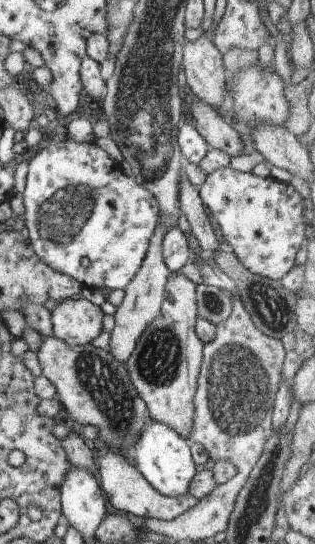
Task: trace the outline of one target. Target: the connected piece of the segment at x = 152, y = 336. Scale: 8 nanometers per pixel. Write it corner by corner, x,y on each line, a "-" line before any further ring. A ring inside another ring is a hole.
173,272
167,278
158,315
142,331
134,351
124,363
131,384
145,403
149,419
165,423
186,441
194,417
192,397
196,391
203,348
194,329
197,318
195,291
196,285
180,273

